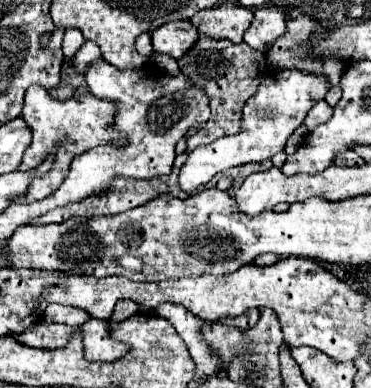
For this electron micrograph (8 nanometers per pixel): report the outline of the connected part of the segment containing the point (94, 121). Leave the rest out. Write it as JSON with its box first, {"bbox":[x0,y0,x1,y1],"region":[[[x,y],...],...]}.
{"bbox":[20,86,114,204],"region":[[[30,86],[30,90],[26,90],[22,116],[26,118],[26,124],[32,128],[34,138],[30,148],[24,154],[24,162],[20,164],[20,168],[26,170],[26,168],[38,166],[38,162],[42,162],[42,158],[54,148],[54,142],[62,142],[62,146],[54,152],[56,160],[50,174],[46,174],[46,178],[34,180],[34,186],[30,186],[30,194],[22,198],[22,204],[42,200],[50,192],[54,192],[66,178],[68,166],[76,154],[82,154],[86,148],[94,148],[104,142],[114,142],[114,130],[110,130],[112,114],[114,114],[114,104],[94,98],[90,92],[84,92],[84,94],[76,92],[74,98],[58,102],[56,98],[50,98],[50,94],[42,86]]]}

